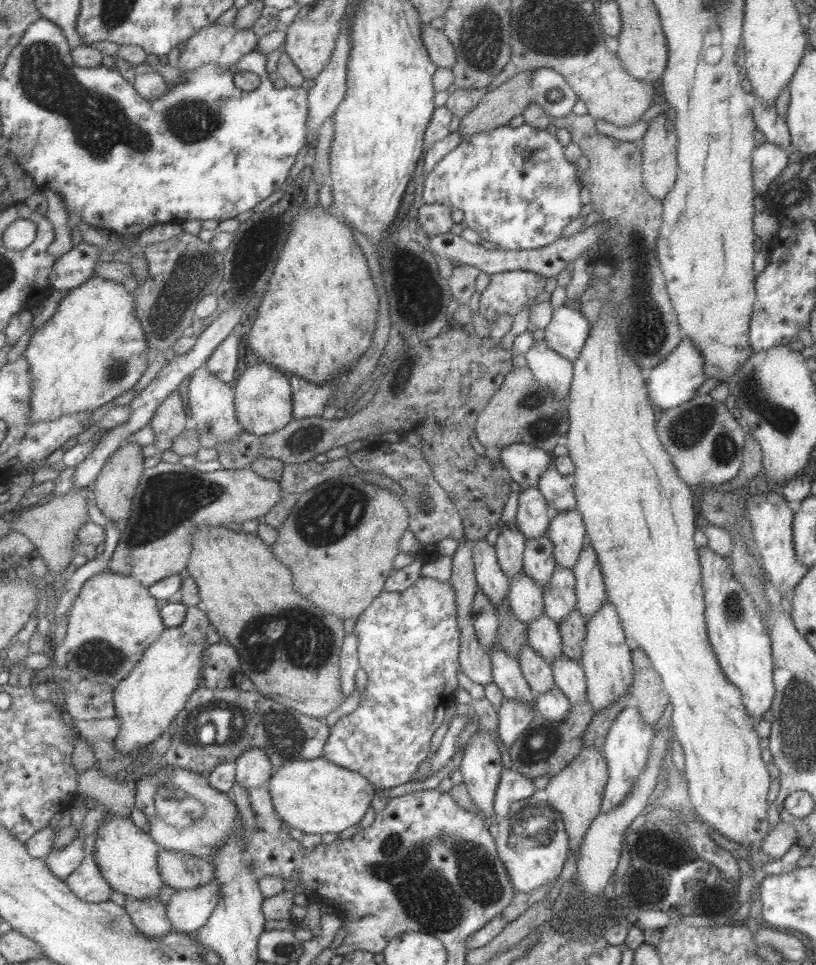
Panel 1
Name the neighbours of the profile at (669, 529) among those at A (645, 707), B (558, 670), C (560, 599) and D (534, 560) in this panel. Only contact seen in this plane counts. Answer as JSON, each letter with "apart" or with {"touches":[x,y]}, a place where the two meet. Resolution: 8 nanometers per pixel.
{"A":{"touches":[653,668]},"B":"apart","C":"apart","D":"apart"}

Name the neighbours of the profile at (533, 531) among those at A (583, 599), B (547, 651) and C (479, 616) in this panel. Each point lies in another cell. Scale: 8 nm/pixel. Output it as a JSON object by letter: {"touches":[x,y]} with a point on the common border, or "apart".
{"A":"apart","B":"apart","C":"apart"}

